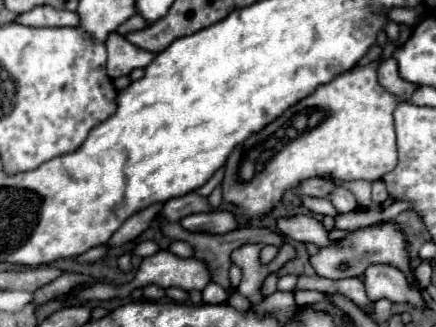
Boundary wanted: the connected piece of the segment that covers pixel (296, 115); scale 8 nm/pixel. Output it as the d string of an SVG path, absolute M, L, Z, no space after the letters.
M384 43L382 55L376 61L354 67L334 77L330 83L320 85L312 95L308 95L294 107L286 109L276 121L272 121L262 131L254 133L242 145L238 145L226 163L226 175L222 181L224 199L232 205L242 207L244 217L256 219L268 213L276 203L280 203L282 193L286 189L296 187L300 181L308 177L320 177L324 173L332 173L334 177L344 181L352 181L352 179L378 181L386 173L390 173L398 165L396 133L394 133L394 117L392 117L398 99L378 83L378 67L382 61L392 57L392 51L394 51L394 43Z

